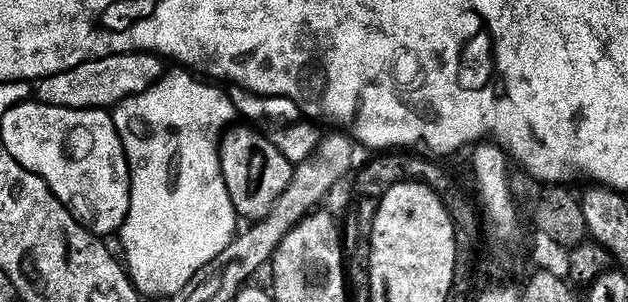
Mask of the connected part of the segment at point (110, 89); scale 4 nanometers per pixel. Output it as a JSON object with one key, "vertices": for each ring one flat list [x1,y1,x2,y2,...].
{"vertices":[[117,54,85,62,68,72,41,79,36,86,37,101,69,110,104,110,117,108,137,94,148,92,167,73,167,63,156,54]]}

